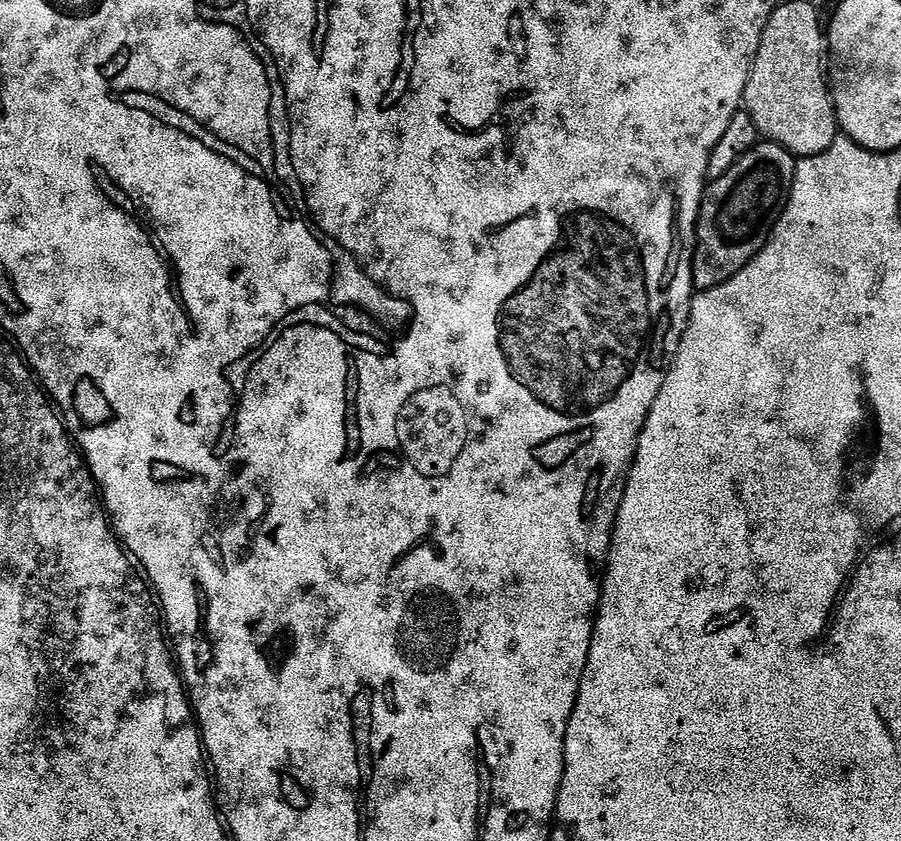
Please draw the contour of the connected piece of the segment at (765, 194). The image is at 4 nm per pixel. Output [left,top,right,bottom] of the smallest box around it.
[692,142,798,293]

